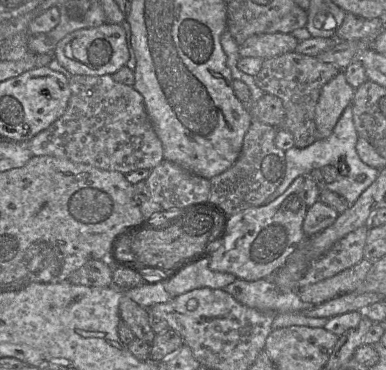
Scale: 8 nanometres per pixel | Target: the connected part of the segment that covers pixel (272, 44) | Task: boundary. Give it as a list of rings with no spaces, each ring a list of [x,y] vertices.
[[[291,34],[254,35],[239,46],[239,54],[241,57],[272,58],[288,52],[294,52],[298,42]]]

